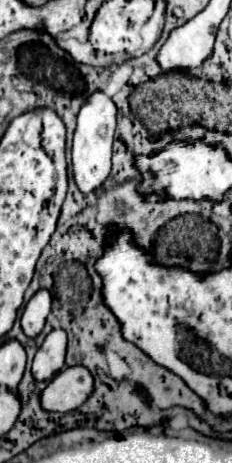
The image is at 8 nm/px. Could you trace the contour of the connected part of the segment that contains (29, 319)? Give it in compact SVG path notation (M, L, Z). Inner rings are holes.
M38 289L24 307L24 313L20 319L22 331L28 337L36 337L42 331L50 311L52 311L52 293L48 289Z

